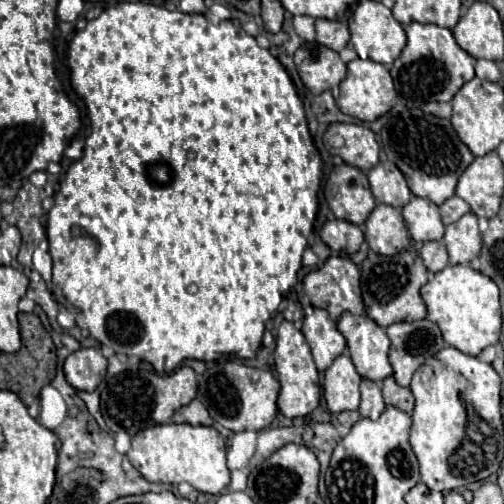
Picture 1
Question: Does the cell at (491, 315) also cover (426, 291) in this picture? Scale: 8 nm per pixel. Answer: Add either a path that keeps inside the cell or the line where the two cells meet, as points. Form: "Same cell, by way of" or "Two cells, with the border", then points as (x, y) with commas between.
Same cell, by way of (461, 286)

